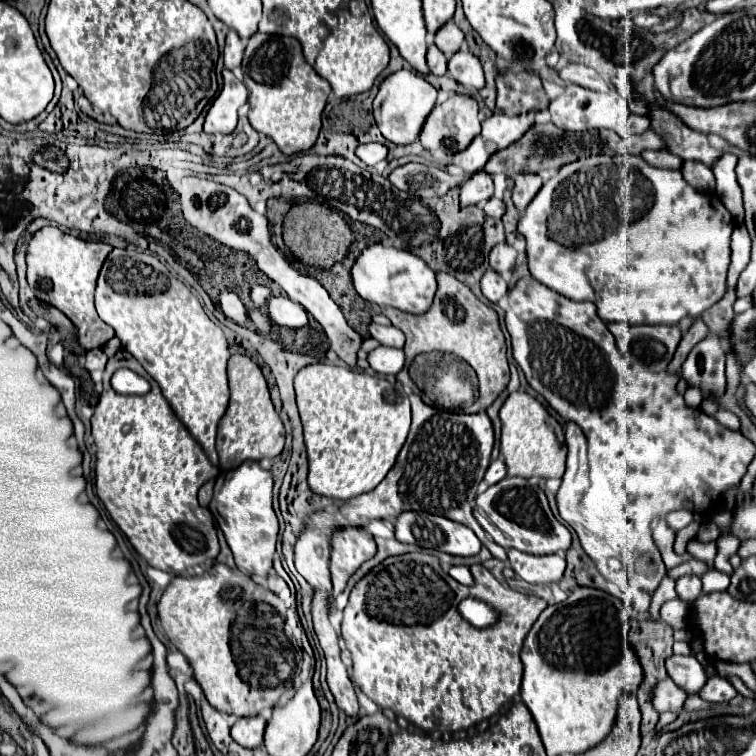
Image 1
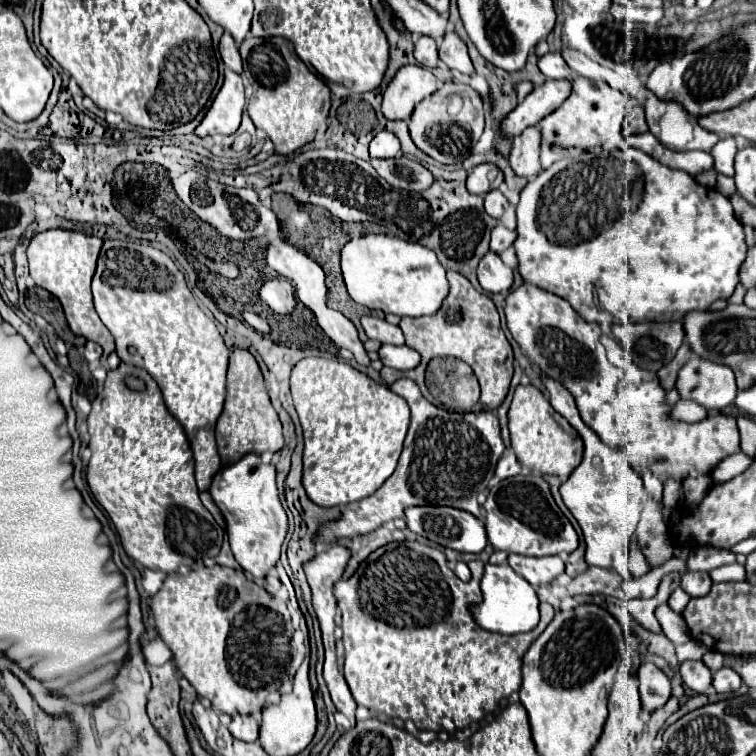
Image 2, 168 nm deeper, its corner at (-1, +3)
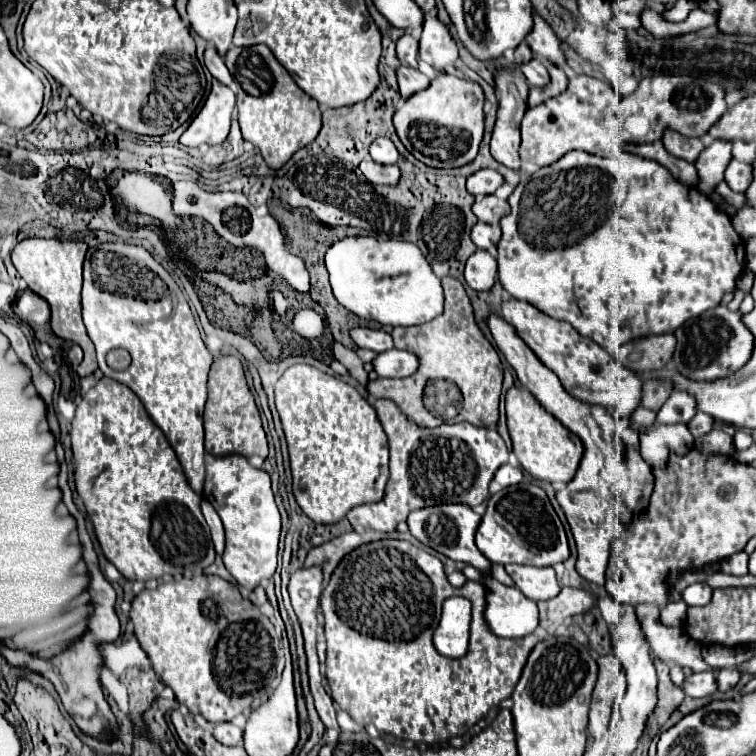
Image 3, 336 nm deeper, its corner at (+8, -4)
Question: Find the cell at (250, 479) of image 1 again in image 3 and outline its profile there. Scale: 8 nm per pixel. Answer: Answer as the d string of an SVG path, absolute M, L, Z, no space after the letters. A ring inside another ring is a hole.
M206 455L206 485L202 495L214 505L226 529L226 549L222 553L226 569L238 585L252 591L262 579L270 579L276 571L280 513L270 489L270 475L252 467L248 459L240 455Z

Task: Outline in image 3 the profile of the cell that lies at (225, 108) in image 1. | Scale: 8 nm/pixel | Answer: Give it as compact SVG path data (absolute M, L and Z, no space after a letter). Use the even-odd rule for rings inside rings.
M214 79L212 91L204 107L194 117L190 127L182 133L180 143L186 147L198 147L202 143L208 145L222 143L230 131L234 105L236 105L236 95L232 93L232 89Z

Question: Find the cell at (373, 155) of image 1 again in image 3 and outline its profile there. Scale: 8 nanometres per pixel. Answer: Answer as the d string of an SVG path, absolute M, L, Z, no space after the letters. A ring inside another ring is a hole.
M378 137L374 139L374 143L370 145L370 157L376 161L376 163L382 163L382 165L392 165L392 163L398 163L398 157L400 153L396 151L394 143L386 137Z

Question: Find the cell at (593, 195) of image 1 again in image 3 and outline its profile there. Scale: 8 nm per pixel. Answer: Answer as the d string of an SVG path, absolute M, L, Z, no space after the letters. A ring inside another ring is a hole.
M570 151L570 155L564 155L556 163L538 169L536 173L526 177L514 189L508 203L512 211L510 215L500 219L502 239L498 243L498 277L502 287L512 297L534 303L546 315L560 321L568 321L580 335L590 337L610 353L618 353L622 343L636 339L638 335L660 335L666 331L674 333L684 321L692 319L694 315L700 315L702 311L708 311L710 307L716 307L726 293L732 293L736 289L736 279L744 271L744 261L746 261L744 241L734 231L730 217L696 187L686 187L678 179L674 179L666 167L658 165L652 159L644 159L626 151L610 157L598 157L584 151Z

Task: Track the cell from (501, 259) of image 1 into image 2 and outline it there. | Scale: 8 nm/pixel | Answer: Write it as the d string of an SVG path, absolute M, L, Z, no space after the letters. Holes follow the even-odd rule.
M495 226L491 230L491 250L501 254L505 248L509 248L515 242L515 230L509 230L505 226Z

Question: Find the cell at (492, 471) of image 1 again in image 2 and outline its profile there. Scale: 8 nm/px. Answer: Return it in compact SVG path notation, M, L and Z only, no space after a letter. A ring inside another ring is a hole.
M511 452L503 454L501 460L499 460L499 464L497 464L495 476L499 480L505 480L505 478L511 478L511 476L517 476L517 474L521 474L521 464L519 464L517 456L511 454Z

